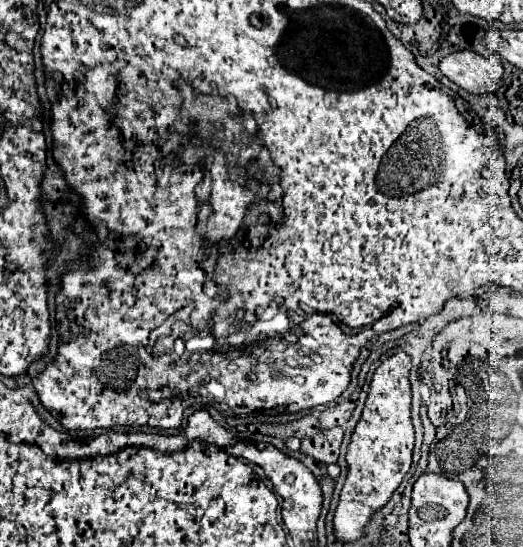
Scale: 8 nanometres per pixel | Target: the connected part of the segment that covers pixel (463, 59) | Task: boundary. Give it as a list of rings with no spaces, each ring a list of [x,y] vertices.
[[[471,49],[443,57],[439,69],[447,79],[475,95],[495,93],[503,77],[503,65],[497,57],[479,55]]]

